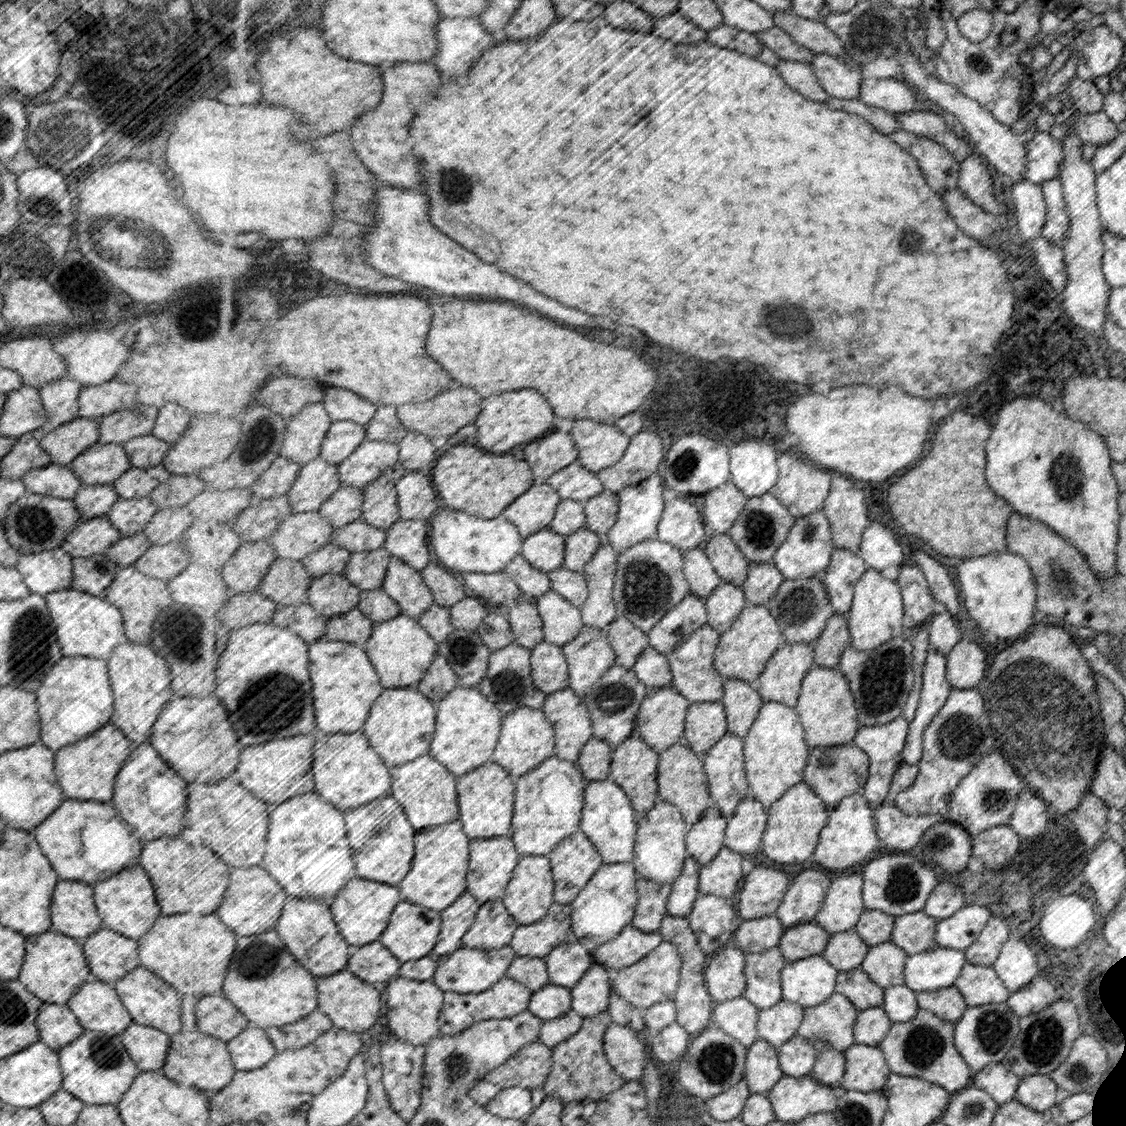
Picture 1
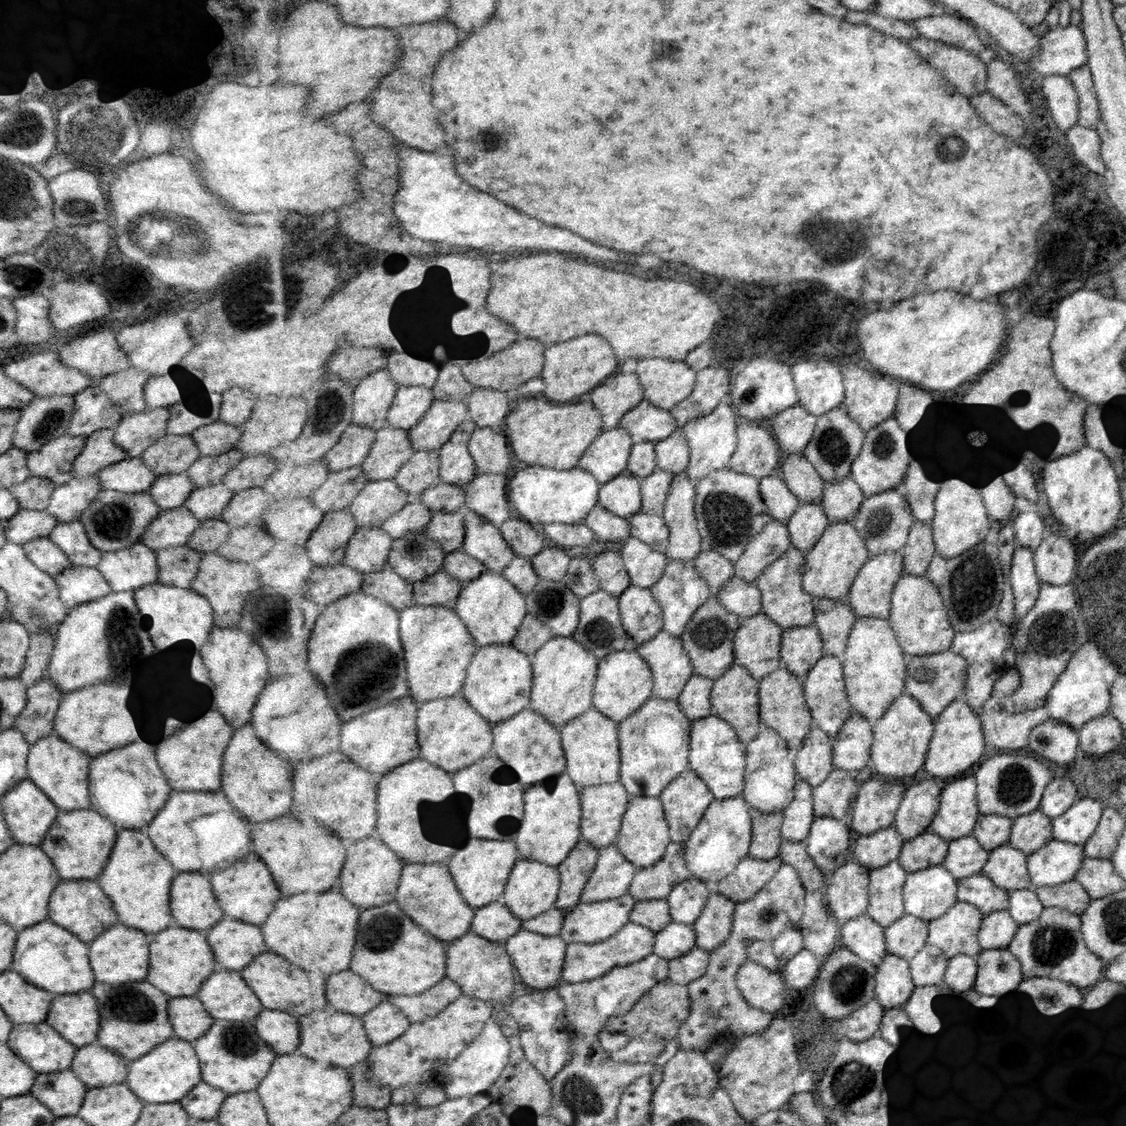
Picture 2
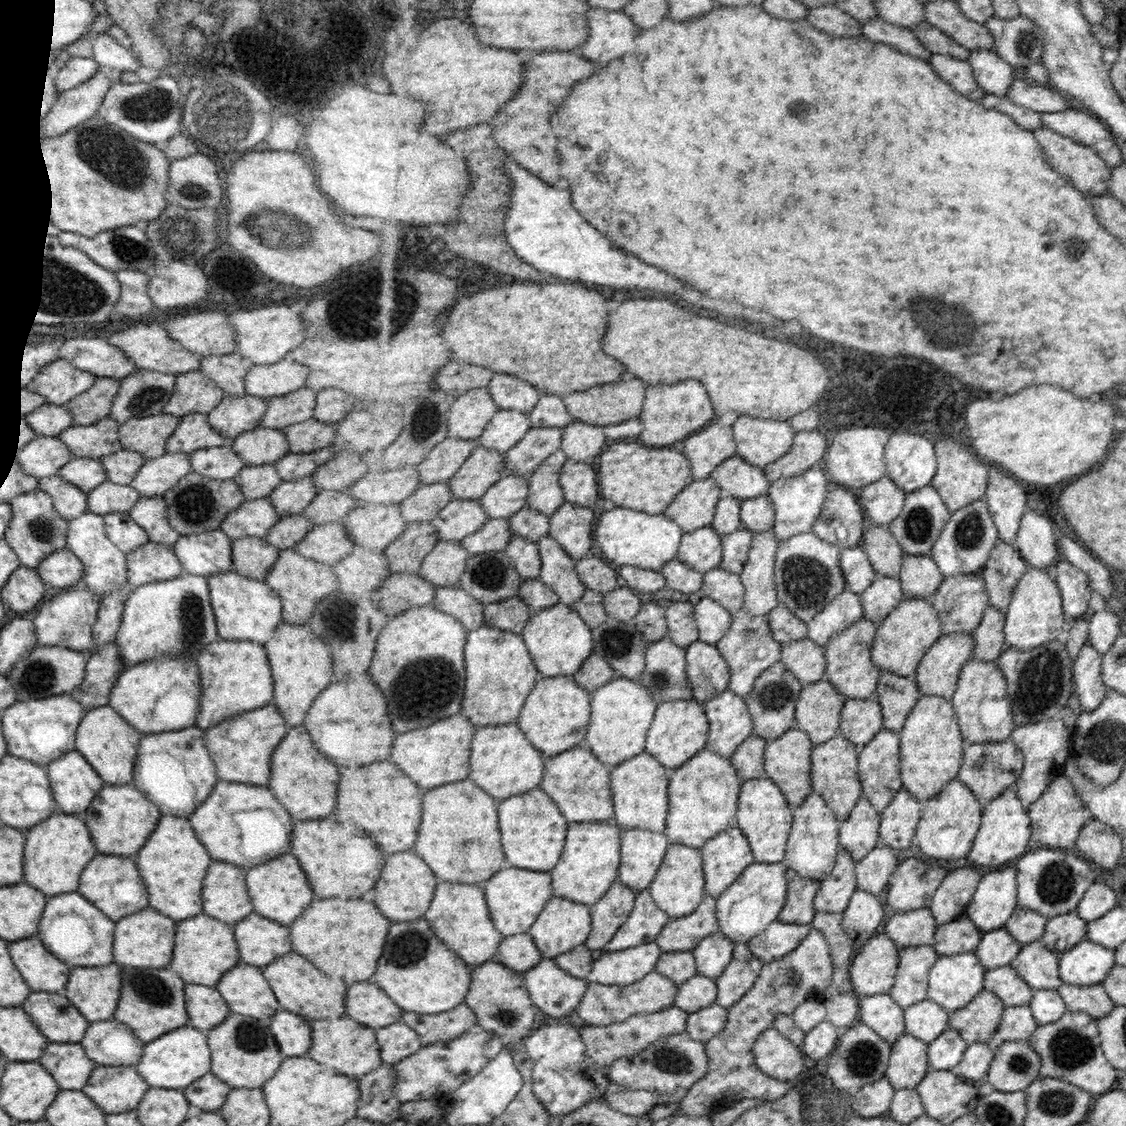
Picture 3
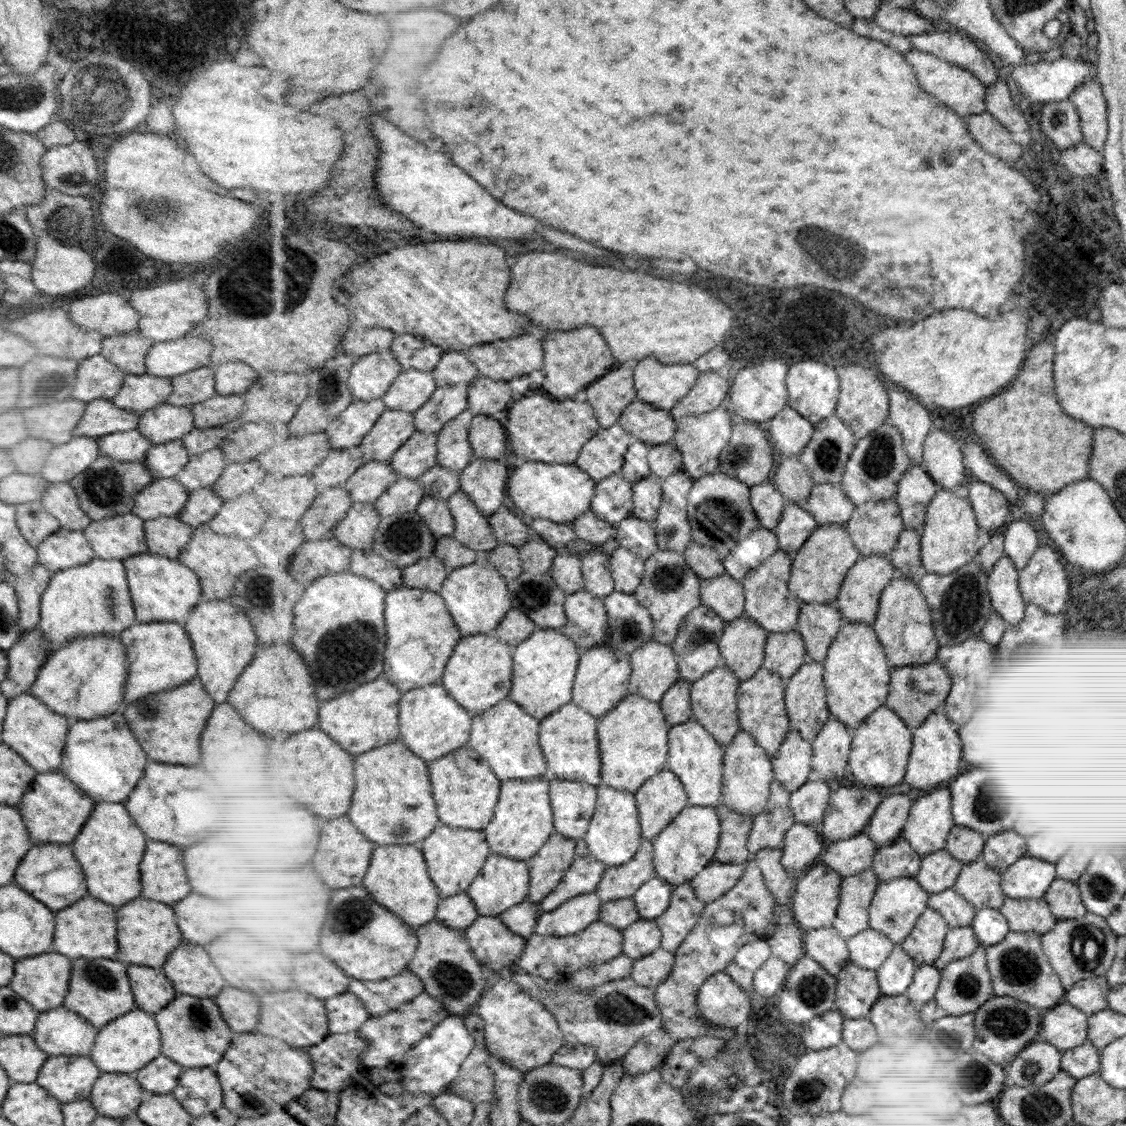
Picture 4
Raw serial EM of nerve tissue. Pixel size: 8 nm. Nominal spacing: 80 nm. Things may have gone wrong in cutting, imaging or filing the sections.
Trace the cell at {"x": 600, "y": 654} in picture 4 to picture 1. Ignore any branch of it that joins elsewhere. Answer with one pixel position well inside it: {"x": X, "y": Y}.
{"x": 528, "y": 740}

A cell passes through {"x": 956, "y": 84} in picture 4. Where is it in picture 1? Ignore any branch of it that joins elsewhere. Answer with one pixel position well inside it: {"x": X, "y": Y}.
{"x": 943, "y": 172}

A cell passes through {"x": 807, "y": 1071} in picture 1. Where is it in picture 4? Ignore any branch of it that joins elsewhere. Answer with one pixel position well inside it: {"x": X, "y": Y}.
{"x": 897, "y": 975}

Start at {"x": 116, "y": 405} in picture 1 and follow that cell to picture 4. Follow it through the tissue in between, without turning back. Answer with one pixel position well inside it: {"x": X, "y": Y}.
{"x": 168, "y": 360}

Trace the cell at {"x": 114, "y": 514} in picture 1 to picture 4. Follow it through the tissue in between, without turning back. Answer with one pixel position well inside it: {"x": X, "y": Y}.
{"x": 202, "y": 470}

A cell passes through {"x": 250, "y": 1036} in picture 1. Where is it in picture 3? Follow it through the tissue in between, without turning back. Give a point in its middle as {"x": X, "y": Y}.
{"x": 398, "y": 1041}

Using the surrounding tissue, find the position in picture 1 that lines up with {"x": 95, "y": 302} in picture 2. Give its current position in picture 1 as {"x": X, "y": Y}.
{"x": 43, "y": 301}

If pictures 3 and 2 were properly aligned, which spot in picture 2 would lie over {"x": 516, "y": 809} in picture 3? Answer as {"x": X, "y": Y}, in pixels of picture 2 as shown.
{"x": 472, "y": 779}

